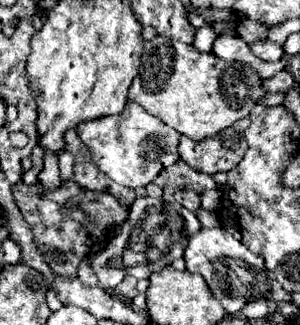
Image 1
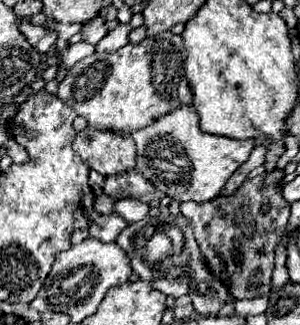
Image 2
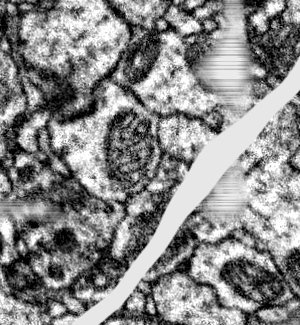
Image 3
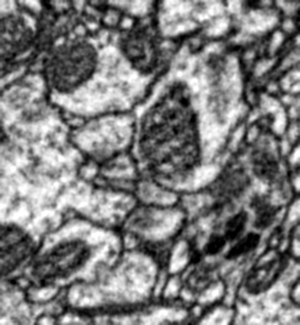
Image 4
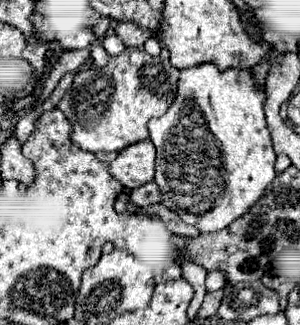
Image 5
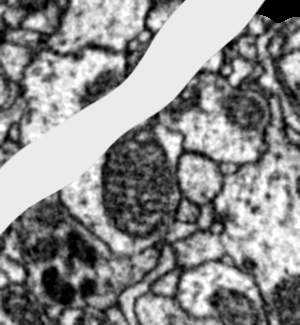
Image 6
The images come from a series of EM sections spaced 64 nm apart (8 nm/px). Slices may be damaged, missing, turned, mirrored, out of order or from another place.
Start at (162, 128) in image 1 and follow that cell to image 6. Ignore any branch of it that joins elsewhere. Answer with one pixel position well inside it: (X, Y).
(115, 173)

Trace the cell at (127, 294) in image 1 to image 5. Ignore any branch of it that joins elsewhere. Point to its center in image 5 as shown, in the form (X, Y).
(211, 302)

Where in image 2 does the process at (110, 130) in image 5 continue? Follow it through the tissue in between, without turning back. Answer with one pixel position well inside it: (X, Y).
(123, 90)

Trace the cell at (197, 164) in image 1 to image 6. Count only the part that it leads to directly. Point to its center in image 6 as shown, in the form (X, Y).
(200, 182)

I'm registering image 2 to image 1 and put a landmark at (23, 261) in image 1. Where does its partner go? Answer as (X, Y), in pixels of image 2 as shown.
(290, 287)

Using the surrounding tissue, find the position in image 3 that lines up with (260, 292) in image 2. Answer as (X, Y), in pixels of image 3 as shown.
(49, 279)

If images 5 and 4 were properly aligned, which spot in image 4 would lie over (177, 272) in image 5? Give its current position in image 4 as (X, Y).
(146, 240)

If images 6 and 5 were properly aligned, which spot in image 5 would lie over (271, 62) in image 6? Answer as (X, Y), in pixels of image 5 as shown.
(63, 39)

